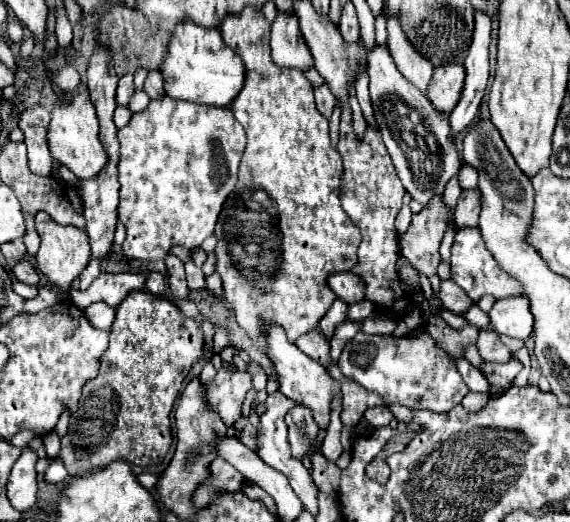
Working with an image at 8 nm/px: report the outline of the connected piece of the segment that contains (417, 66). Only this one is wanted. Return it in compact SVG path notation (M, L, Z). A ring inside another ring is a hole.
M388 18L388 48L404 78L412 82L422 94L426 94L426 86L430 84L434 66L426 58L422 58L406 40L398 18Z

